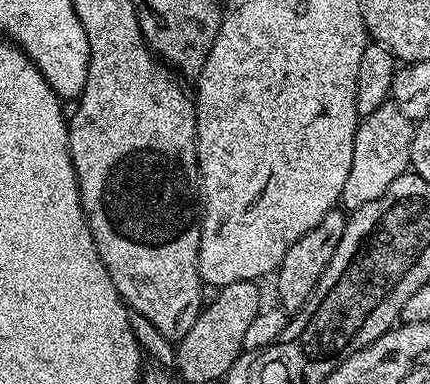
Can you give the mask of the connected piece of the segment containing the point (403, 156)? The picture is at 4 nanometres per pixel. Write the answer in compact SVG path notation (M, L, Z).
M386 101L374 113L359 120L354 137L354 157L350 161L350 173L346 185L342 185L340 203L345 212L362 209L369 201L375 201L409 170L412 162L412 133L414 120L406 117L402 109L391 101Z

